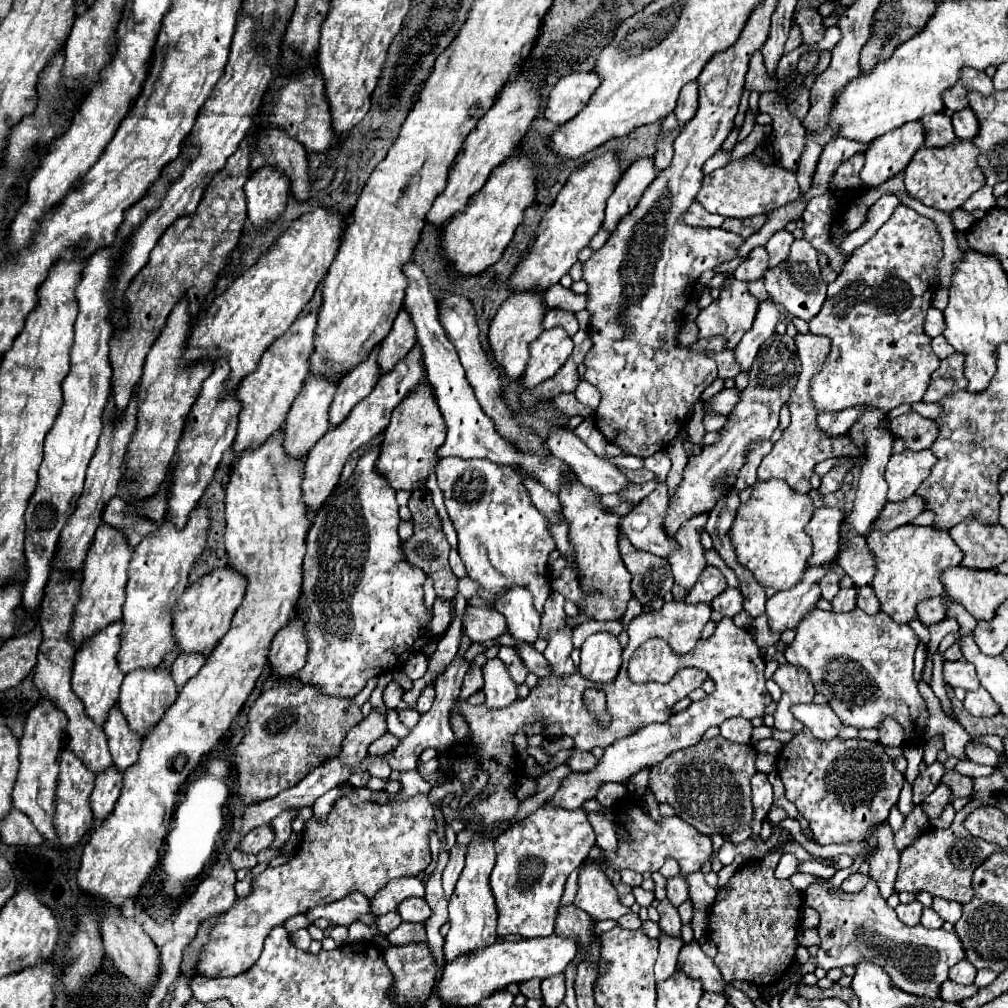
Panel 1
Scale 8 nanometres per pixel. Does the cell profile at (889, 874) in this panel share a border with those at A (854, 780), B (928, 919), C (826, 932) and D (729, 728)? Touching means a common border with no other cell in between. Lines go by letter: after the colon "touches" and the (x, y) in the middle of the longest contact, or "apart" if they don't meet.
A: touches (873, 827)
B: apart
C: touches (878, 889)
D: apart

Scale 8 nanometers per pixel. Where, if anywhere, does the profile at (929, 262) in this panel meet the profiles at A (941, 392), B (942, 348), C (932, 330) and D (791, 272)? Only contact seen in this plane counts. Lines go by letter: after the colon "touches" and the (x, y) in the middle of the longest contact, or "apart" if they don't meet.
A: touches (929, 380)
B: touches (933, 350)
C: touches (924, 323)
D: touches (822, 305)

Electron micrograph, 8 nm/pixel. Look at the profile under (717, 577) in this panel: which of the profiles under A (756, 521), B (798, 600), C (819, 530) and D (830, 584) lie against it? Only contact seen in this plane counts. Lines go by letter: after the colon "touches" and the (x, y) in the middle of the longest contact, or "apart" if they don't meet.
A: apart
B: apart
C: apart
D: apart

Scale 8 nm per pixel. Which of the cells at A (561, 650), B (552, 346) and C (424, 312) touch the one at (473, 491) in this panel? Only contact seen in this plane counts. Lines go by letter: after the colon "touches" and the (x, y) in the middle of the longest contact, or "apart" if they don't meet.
A: touches (545, 601)
B: apart
C: touches (479, 458)

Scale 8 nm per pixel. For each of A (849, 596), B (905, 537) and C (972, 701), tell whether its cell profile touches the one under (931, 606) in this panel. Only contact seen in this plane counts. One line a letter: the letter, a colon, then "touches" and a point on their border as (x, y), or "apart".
A: apart
B: touches (923, 600)
C: apart

